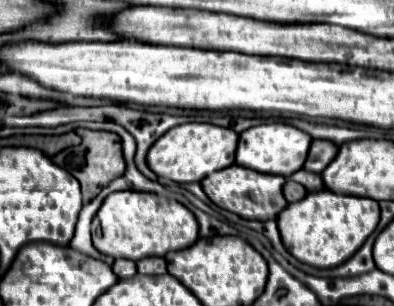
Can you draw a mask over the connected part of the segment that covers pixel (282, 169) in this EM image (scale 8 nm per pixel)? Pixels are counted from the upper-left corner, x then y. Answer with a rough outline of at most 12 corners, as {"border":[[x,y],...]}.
{"border":[[261,124],[239,136],[235,162],[289,178],[311,136]]}

